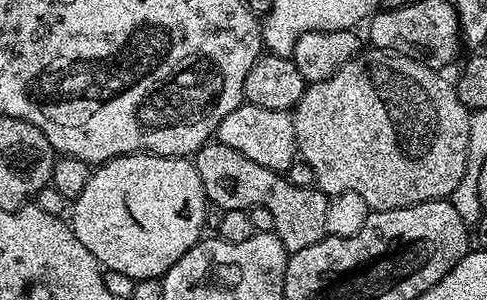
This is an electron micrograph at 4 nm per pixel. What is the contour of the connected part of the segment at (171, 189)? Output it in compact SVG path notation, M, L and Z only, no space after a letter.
M127 154L93 169L86 188L71 203L74 236L99 260L104 270L126 272L131 278L160 278L205 233L204 214L210 203L204 196L198 168L191 157L167 158L161 154Z

